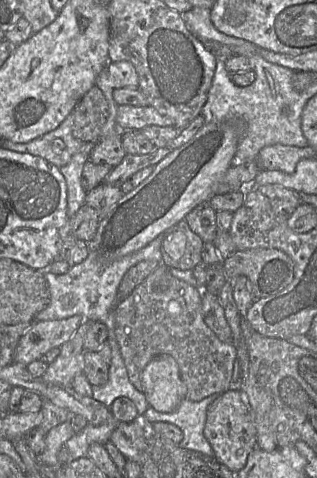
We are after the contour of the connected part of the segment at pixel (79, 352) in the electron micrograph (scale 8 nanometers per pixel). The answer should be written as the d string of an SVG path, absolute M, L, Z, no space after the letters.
M85 319L70 340L60 347L59 356L42 376L45 382L62 388L72 387L74 377L83 372L84 338L93 322Z

